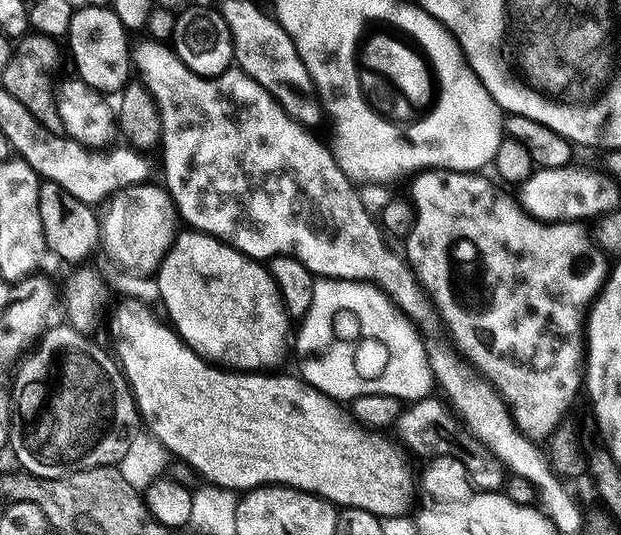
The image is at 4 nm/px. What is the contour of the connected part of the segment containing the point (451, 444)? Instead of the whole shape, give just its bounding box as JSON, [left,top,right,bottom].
[396,395,508,493]

